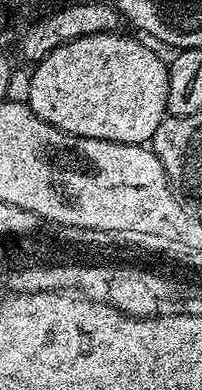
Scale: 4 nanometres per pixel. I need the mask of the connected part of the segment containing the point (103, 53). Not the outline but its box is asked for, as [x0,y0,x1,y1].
[29,31,170,144]

